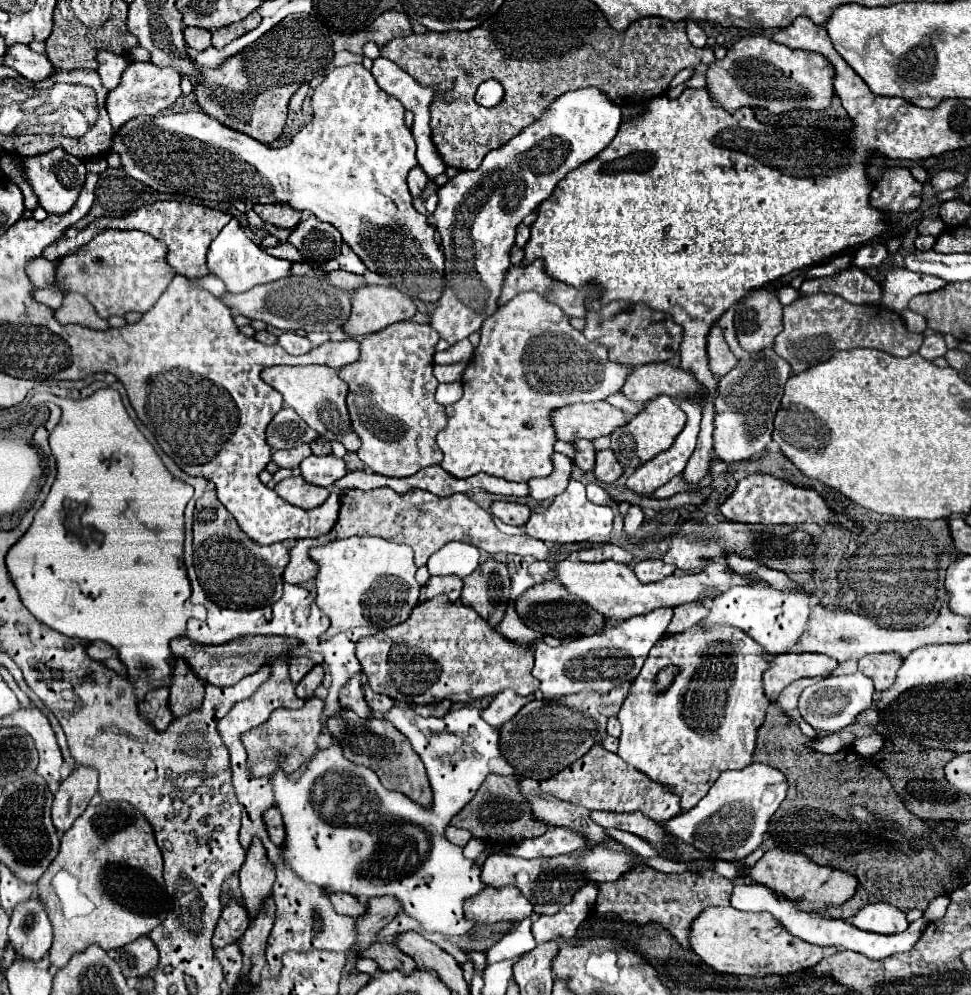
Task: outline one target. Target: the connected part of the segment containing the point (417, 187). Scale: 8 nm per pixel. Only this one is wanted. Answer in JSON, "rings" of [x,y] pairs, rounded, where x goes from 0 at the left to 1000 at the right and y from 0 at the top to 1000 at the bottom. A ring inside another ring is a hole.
{"rings":[[[427,167],[427,169],[421,173],[419,183],[421,183],[421,193],[423,193],[423,197],[425,197],[425,199],[432,199],[434,193],[436,193],[436,189],[438,189],[438,185],[440,185],[440,177],[438,177],[438,173],[434,171],[434,167]]]}

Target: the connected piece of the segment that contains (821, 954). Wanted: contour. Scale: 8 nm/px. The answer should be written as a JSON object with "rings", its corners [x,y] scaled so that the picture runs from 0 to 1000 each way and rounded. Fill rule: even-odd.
{"rings":[[[753,911],[747,913],[726,913],[714,927],[710,935],[710,949],[714,957],[730,969],[734,975],[743,979],[757,979],[757,981],[794,981],[794,979],[819,979],[831,973],[837,973],[848,963],[854,963],[862,957],[862,953],[839,951],[827,947],[825,943],[815,941],[790,921],[790,917],[763,917]]]}

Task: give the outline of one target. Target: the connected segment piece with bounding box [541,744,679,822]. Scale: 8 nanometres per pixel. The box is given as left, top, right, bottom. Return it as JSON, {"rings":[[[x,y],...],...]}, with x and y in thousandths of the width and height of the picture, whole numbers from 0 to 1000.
{"rings":[[[619,748],[609,752],[598,764],[590,766],[586,772],[578,774],[574,780],[567,780],[557,786],[557,794],[584,804],[588,808],[602,810],[607,814],[625,814],[625,816],[664,816],[677,826],[687,826],[699,818],[697,800],[685,796],[681,788],[673,788],[662,776],[648,770],[635,758],[625,756]]]}

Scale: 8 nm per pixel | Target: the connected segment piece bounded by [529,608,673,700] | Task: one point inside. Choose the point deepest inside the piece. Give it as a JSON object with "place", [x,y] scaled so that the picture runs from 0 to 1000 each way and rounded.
{"place":[631,661]}

